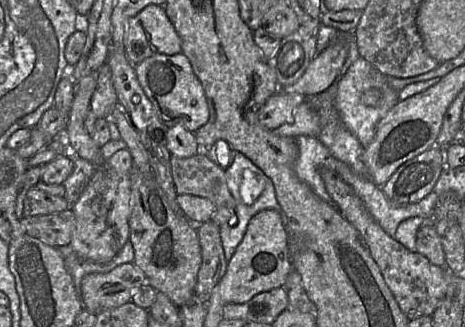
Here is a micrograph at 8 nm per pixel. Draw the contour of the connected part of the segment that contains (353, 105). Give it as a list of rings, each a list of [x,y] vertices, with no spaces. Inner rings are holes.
[[[358,56],[347,68],[338,82],[338,90],[335,98],[335,107],[338,111],[341,125],[349,130],[366,147],[373,139],[379,121],[399,101],[399,94],[389,85],[389,77],[378,70],[374,65],[362,56]],[[370,88],[379,89],[381,99],[374,106],[362,103],[363,92]]]

